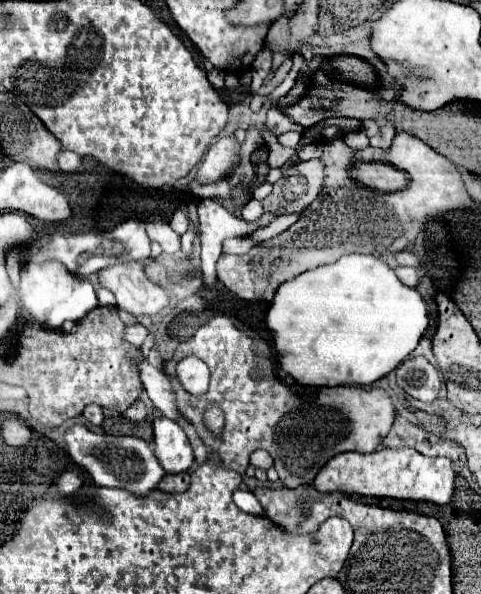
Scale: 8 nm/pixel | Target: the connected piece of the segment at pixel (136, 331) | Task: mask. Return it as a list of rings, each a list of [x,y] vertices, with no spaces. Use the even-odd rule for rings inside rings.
[[[135,324],[135,326],[129,326],[125,330],[125,340],[129,340],[131,344],[135,346],[141,346],[145,342],[145,338],[148,336],[148,331],[141,326],[141,324]]]

